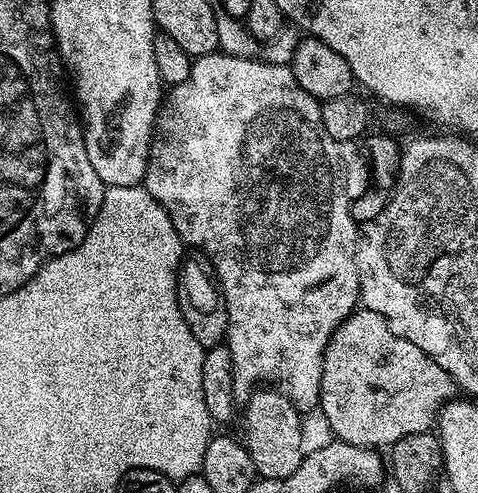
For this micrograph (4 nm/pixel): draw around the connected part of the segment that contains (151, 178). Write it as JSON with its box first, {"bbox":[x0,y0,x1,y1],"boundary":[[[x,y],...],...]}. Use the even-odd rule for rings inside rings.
{"bbox":[144,51,368,415],"boundary":[[[219,51],[193,58],[190,77],[184,83],[169,86],[158,106],[158,118],[154,120],[154,137],[150,140],[150,158],[146,164],[144,187],[168,211],[172,227],[176,227],[183,246],[199,249],[214,268],[218,285],[226,301],[226,339],[234,368],[234,395],[239,402],[249,401],[251,393],[263,383],[269,383],[286,394],[286,397],[306,415],[309,409],[317,410],[322,396],[322,352],[328,347],[330,336],[338,326],[359,308],[358,268],[356,251],[360,225],[352,217],[352,203],[368,188],[368,162],[361,152],[357,153],[351,142],[338,142],[328,135],[322,122],[322,106],[317,97],[308,95],[300,83],[296,83],[289,64],[274,65],[265,59],[256,61],[253,56],[234,56]]]}

